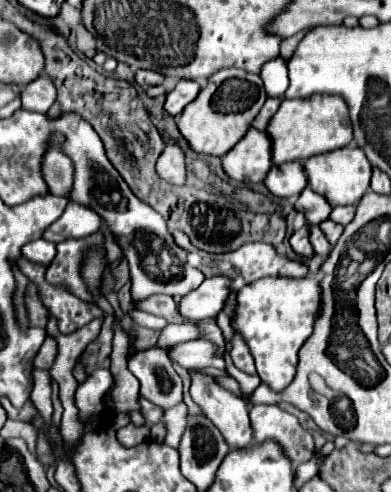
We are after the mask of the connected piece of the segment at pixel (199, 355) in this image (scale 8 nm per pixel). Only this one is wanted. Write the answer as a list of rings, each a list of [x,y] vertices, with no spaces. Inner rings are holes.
[[[186,341],[180,345],[174,345],[168,349],[170,359],[178,363],[184,369],[202,369],[204,367],[216,367],[220,371],[226,371],[224,359],[214,359],[214,349],[208,341]]]

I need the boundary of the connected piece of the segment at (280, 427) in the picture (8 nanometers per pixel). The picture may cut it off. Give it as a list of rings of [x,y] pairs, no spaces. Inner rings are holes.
[[[254,405],[250,409],[250,421],[254,429],[254,443],[276,441],[284,447],[284,455],[292,459],[292,463],[306,463],[314,457],[314,439],[312,435],[298,423],[298,419],[278,405]]]

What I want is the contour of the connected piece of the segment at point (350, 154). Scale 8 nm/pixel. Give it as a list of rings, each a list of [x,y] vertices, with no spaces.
[[[348,145],[344,149],[336,149],[330,153],[314,155],[304,161],[304,169],[308,175],[308,187],[316,191],[318,195],[324,195],[332,207],[336,205],[356,205],[364,193],[370,189],[370,163],[362,149],[356,145]]]

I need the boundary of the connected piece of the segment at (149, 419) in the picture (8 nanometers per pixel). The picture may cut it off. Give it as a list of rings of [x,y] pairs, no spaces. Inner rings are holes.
[[[142,397],[138,399],[138,403],[140,403],[140,413],[144,415],[144,419],[146,419],[146,423],[148,425],[154,425],[154,423],[158,423],[160,419],[162,419],[162,409],[160,407],[156,407],[156,405],[152,405],[150,401],[144,401]]]

